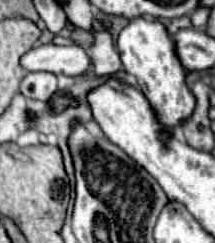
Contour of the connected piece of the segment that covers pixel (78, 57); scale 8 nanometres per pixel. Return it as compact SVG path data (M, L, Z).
M39 45L21 57L27 71L49 71L55 75L77 77L91 67L91 57L81 45Z

